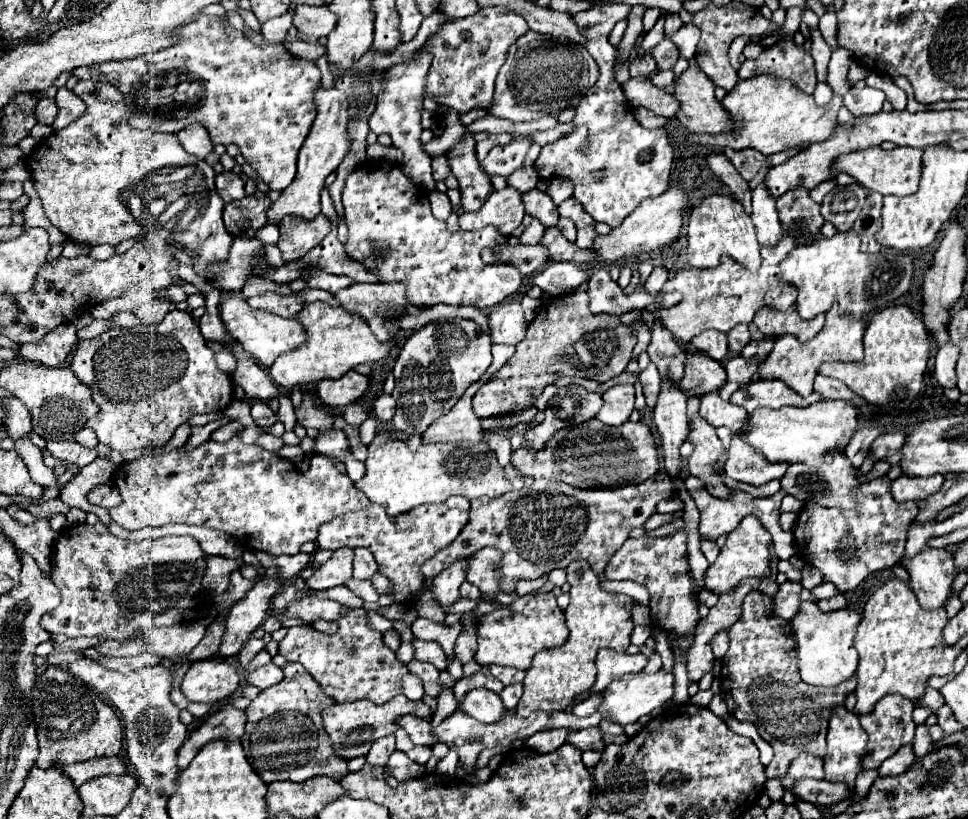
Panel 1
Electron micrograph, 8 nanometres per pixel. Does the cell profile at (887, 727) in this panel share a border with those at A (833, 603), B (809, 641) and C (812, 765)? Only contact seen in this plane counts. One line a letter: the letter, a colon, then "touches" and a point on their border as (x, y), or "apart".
A: apart
B: apart
C: apart

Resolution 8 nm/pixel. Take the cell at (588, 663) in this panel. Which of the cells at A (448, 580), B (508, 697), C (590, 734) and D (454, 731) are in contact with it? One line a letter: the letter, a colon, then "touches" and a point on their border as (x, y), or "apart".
A: apart
B: touches (521, 695)
C: apart
D: touches (537, 710)

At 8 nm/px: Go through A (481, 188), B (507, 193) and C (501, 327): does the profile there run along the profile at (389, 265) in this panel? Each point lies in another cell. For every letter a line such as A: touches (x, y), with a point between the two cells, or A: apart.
A: apart
B: touches (485, 227)
C: touches (499, 303)

